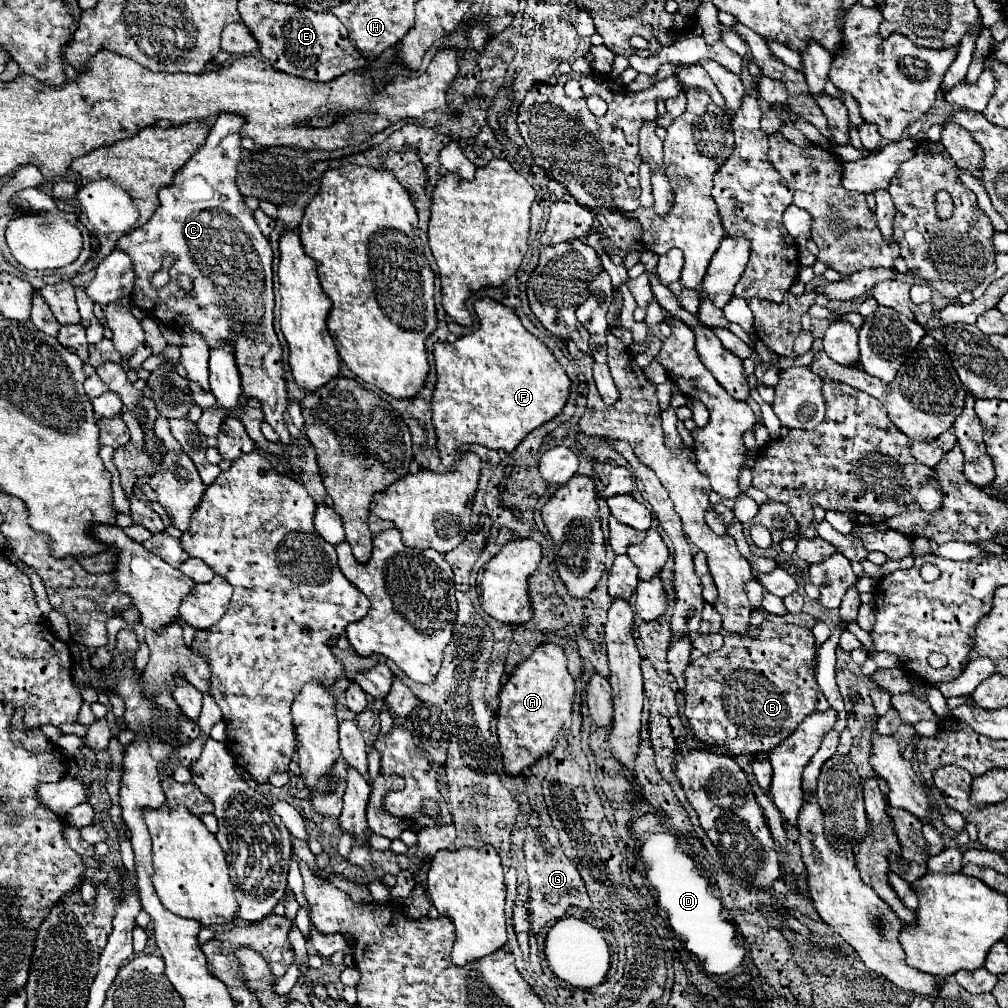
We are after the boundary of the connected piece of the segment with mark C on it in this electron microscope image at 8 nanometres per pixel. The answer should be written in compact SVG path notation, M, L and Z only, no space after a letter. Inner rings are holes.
M222 112L216 124L210 130L208 142L196 152L186 166L182 166L170 188L162 188L160 192L160 208L154 212L152 220L144 226L130 230L118 240L118 248L128 252L134 260L136 284L132 292L132 300L144 310L148 316L158 312L158 320L162 324L170 324L172 328L180 330L182 326L190 326L198 330L210 348L232 344L236 350L236 362L242 376L242 392L244 396L256 396L262 402L264 422L268 422L280 440L286 444L286 458L290 458L290 434L284 424L284 410L288 406L286 396L286 380L282 370L282 346L274 332L274 294L272 294L272 248L266 236L260 232L254 212L244 204L244 196L238 192L236 186L236 166L242 160L242 146L240 146L240 128L244 126L244 118L240 114ZM164 254L176 254L176 264L172 266L172 282L164 288L154 288L150 284L154 272L162 266ZM178 274L190 274L194 280L194 296L184 294L178 284Z

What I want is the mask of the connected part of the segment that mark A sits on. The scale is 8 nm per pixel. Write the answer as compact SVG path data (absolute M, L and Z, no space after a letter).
M540 644L534 654L522 662L500 690L498 740L508 776L518 776L556 746L560 730L572 724L574 678L566 668L566 654L558 644Z

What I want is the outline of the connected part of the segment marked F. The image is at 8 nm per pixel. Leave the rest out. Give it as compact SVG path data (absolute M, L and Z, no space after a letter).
M482 298L476 302L480 328L456 342L434 344L434 368L436 388L432 398L432 424L438 436L438 454L444 466L452 466L456 452L464 444L482 444L490 450L514 452L516 446L534 428L540 428L548 420L556 418L568 402L572 380L558 364L554 354L532 336L520 322L520 318L504 304Z

